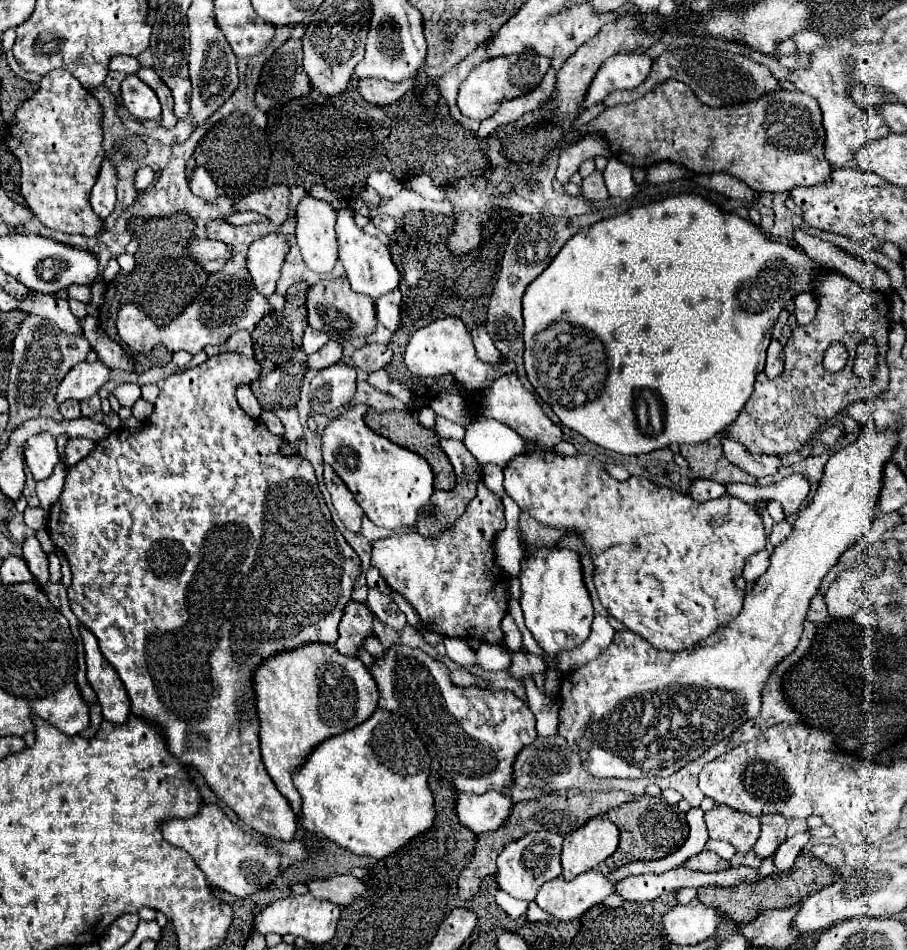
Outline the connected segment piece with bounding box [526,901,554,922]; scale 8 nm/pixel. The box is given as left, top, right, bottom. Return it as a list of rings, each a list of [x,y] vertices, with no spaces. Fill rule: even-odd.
[[[534,901],[530,902],[530,907],[526,911],[526,918],[532,922],[553,922],[554,918],[550,914],[542,911]]]

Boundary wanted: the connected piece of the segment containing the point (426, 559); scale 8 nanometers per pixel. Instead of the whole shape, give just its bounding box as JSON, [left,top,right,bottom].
[372,479,508,645]

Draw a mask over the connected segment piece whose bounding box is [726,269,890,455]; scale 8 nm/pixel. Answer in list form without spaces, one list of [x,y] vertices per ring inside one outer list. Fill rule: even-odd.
[[[826,269],[820,271],[816,281],[818,281],[818,285],[814,289],[814,297],[818,301],[816,319],[812,323],[800,325],[800,327],[796,327],[792,331],[792,337],[784,345],[784,357],[786,357],[784,373],[780,377],[776,377],[776,379],[768,379],[764,373],[758,373],[752,397],[742,407],[740,415],[736,417],[736,421],[726,427],[726,437],[732,437],[732,439],[744,443],[750,449],[750,453],[774,453],[774,455],[778,455],[778,453],[800,451],[810,441],[814,431],[820,425],[824,425],[828,419],[836,417],[850,403],[854,403],[854,401],[868,401],[872,395],[882,393],[882,389],[888,387],[888,365],[886,365],[888,329],[890,329],[890,321],[888,321],[890,301],[888,301],[888,295],[886,293],[878,293],[878,291],[866,291],[858,283],[846,279],[844,275],[840,275],[836,271],[826,271]],[[868,337],[874,337],[874,341],[878,345],[878,371],[876,371],[874,379],[860,379],[860,377],[856,377],[852,373],[852,367],[854,367],[856,347],[864,339],[868,339]],[[834,341],[840,341],[840,343],[846,345],[846,349],[848,349],[848,363],[846,363],[844,369],[840,369],[836,373],[830,373],[830,371],[824,369],[822,359],[824,359],[824,351]]]

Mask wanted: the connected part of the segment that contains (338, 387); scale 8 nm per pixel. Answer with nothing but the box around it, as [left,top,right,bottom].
[310,363,356,413]

